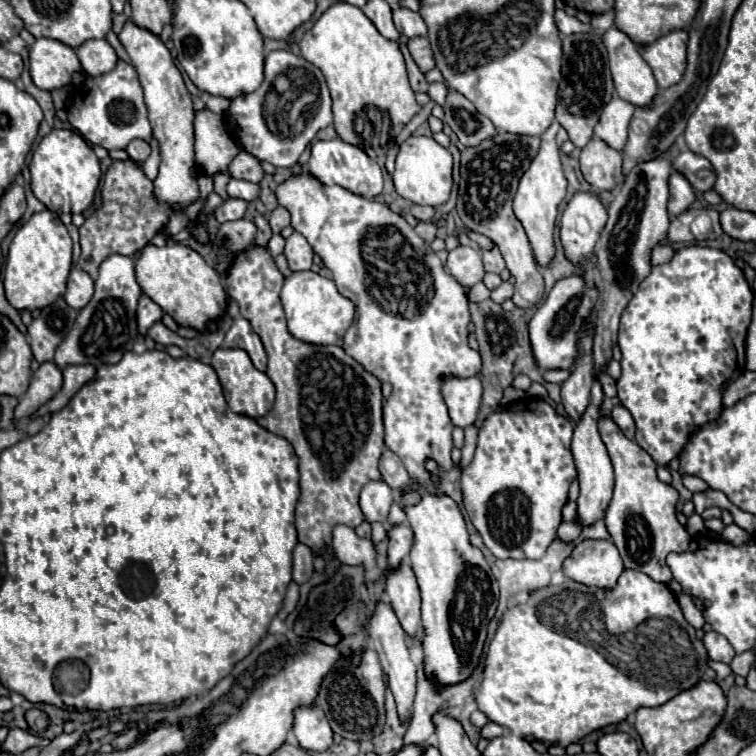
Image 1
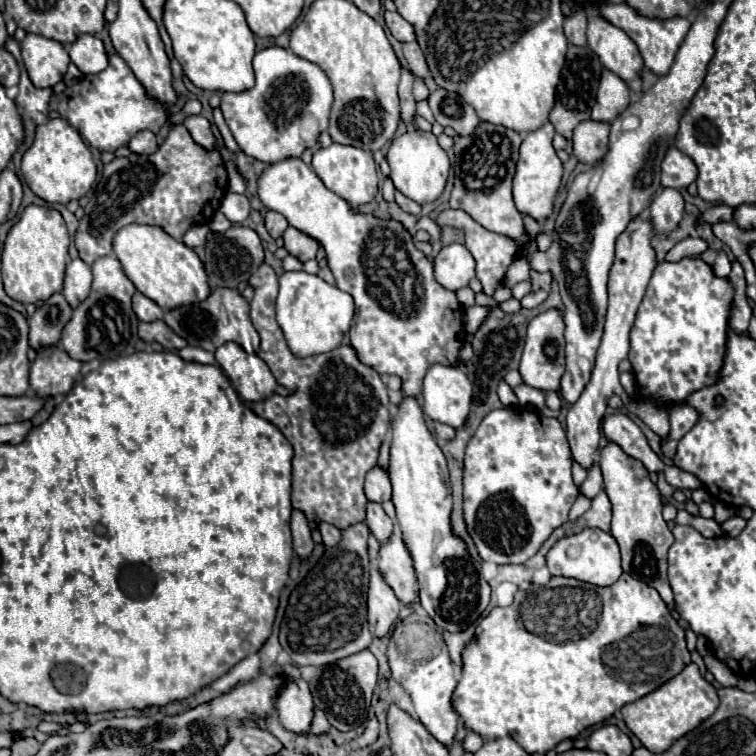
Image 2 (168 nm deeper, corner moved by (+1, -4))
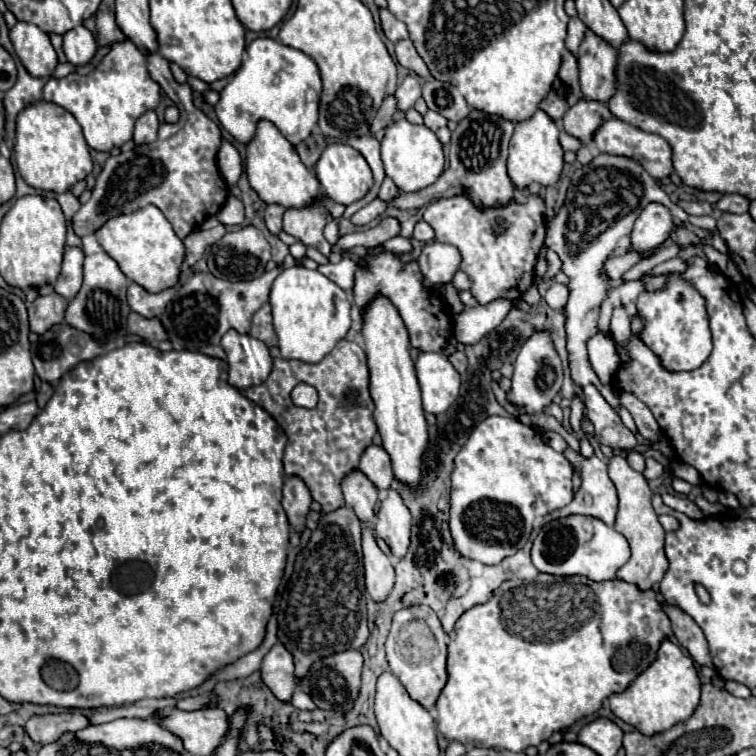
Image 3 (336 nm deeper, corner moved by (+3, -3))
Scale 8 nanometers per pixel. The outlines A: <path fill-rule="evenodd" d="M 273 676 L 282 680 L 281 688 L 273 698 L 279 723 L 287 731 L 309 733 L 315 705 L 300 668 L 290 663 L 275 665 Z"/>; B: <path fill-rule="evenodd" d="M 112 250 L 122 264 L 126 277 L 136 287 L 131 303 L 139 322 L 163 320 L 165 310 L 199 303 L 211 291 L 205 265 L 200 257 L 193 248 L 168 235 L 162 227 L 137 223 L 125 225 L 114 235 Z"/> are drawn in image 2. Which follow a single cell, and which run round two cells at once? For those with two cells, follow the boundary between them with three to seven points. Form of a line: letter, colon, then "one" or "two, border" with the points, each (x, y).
A: one
B: two, border (137, 290), (151, 298), (164, 310)

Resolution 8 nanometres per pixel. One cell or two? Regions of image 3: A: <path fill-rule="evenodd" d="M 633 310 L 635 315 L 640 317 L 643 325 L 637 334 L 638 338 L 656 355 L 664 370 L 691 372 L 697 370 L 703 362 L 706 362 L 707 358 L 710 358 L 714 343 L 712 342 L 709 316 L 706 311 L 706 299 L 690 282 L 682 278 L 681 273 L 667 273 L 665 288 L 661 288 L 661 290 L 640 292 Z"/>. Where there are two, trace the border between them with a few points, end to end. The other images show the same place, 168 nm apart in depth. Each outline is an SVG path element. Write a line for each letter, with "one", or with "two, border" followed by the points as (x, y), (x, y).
A: one

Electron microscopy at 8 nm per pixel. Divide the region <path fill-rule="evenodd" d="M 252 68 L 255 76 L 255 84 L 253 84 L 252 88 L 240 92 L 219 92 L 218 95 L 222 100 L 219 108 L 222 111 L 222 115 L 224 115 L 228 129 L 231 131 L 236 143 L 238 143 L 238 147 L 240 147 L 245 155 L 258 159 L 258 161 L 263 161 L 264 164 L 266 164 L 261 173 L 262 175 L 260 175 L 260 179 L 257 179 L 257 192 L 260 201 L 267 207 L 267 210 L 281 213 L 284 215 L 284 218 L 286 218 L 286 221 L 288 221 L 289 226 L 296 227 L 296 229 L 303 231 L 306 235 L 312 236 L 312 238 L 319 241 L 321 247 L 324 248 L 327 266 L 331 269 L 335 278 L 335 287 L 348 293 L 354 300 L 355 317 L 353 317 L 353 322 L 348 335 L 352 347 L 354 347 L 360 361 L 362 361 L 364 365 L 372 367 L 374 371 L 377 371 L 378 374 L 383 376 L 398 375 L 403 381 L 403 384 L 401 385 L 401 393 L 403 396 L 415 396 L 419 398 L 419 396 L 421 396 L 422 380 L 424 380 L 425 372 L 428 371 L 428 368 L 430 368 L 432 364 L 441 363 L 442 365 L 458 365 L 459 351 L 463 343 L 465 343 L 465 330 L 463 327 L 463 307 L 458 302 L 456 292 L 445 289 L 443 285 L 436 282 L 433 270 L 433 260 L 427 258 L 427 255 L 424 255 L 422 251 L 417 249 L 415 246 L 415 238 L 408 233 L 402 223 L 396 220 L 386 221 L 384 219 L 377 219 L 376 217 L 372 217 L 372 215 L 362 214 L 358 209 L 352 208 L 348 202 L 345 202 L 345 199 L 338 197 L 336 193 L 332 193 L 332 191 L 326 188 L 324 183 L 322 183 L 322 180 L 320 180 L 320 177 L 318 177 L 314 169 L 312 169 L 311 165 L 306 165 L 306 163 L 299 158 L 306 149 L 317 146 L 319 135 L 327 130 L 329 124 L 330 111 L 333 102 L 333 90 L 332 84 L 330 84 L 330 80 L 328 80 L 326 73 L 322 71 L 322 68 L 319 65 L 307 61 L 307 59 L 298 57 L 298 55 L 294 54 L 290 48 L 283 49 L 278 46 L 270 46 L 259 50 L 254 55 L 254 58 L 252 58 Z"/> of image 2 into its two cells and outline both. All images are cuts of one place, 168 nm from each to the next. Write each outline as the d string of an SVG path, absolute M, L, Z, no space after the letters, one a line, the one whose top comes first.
M270 46L259 50L252 58L255 84L247 91L219 92L222 102L220 110L226 125L231 131L238 147L245 155L271 165L288 157L301 157L302 152L318 144L319 135L327 130L333 102L330 80L319 65L294 54L290 48Z
M288 157L266 165L257 179L257 192L267 210L281 213L289 226L303 231L320 242L326 252L327 266L335 278L335 287L353 297L355 317L349 339L360 361L383 376L398 375L403 384L403 396L419 398L425 372L435 363L457 366L459 351L465 343L463 307L455 291L445 289L436 282L433 260L415 246L413 238L402 223L372 217L352 208L324 186L311 165L298 157Z

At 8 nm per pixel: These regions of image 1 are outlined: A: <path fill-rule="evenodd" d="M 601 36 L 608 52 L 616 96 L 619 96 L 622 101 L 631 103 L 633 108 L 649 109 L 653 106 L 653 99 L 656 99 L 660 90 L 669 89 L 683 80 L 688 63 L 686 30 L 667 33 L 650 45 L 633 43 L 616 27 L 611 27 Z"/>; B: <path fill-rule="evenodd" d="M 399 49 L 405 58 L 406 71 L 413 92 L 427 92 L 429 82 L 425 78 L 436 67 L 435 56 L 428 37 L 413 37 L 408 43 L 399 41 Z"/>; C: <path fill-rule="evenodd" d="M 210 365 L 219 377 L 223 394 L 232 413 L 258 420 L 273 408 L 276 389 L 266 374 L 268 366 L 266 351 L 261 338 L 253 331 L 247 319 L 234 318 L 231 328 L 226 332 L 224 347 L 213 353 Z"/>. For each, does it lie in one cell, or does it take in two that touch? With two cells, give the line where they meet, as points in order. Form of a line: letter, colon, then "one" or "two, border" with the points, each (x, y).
A: two, border (639, 45), (637, 49), (640, 56), (651, 70), (660, 89)
B: two, border (406, 43), (412, 59), (424, 74)
C: two, border (224, 347), (241, 348), (252, 364), (265, 373)

